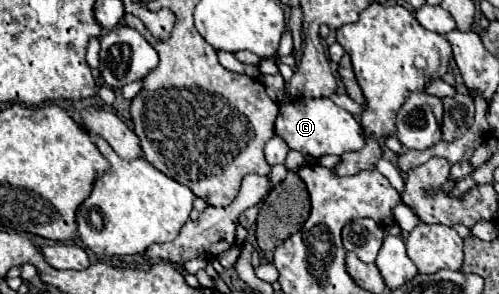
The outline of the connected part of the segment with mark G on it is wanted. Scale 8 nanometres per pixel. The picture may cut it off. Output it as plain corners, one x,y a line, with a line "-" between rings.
308,98
308,100
294,100
294,102
280,102
280,114
274,124
274,132
286,142
290,150
298,150
302,154
320,158
326,154
344,154
350,150
360,150
364,146
364,138
360,134
358,120
338,108
330,98

